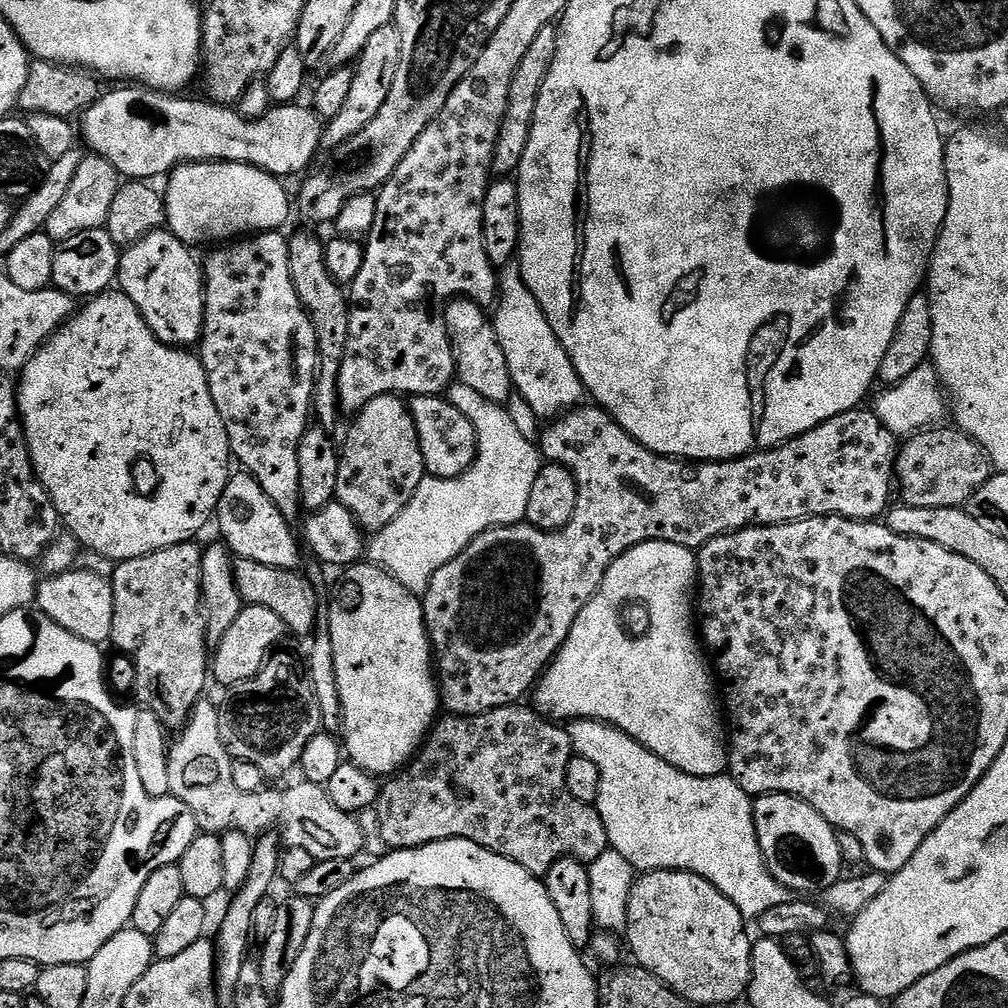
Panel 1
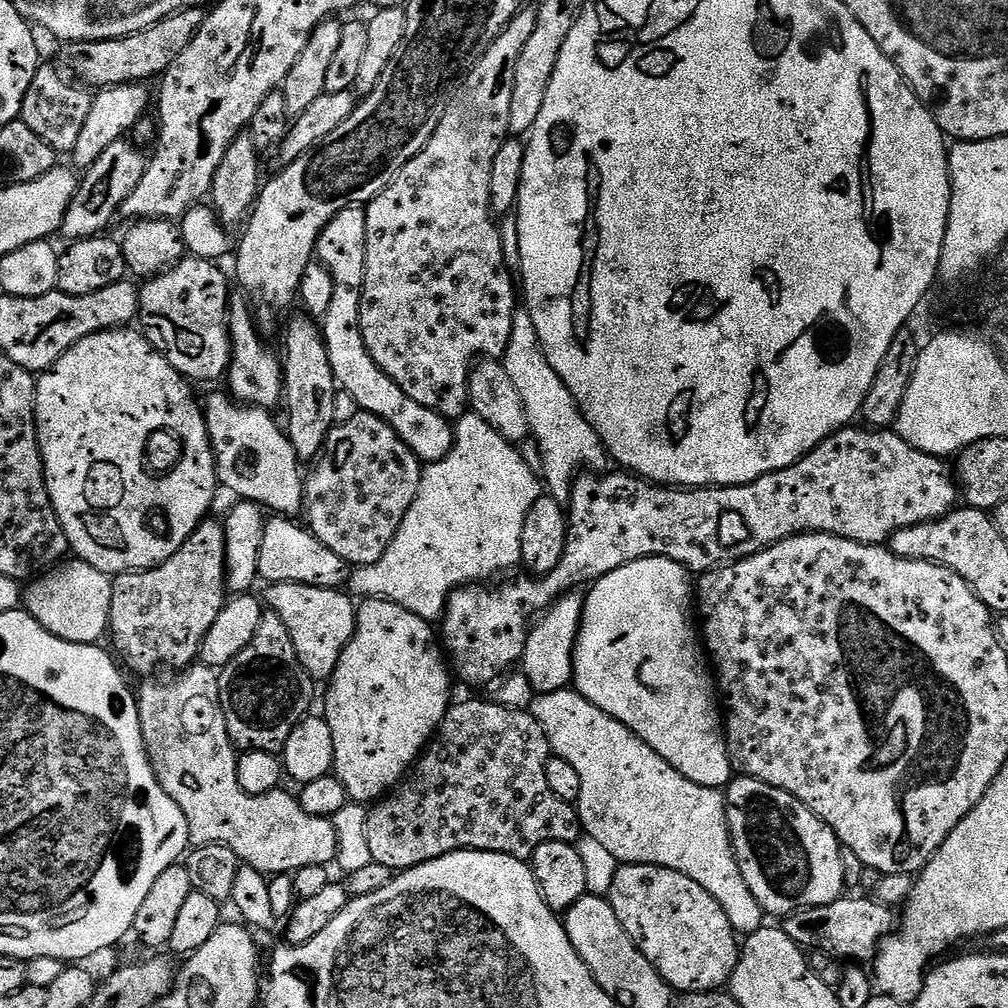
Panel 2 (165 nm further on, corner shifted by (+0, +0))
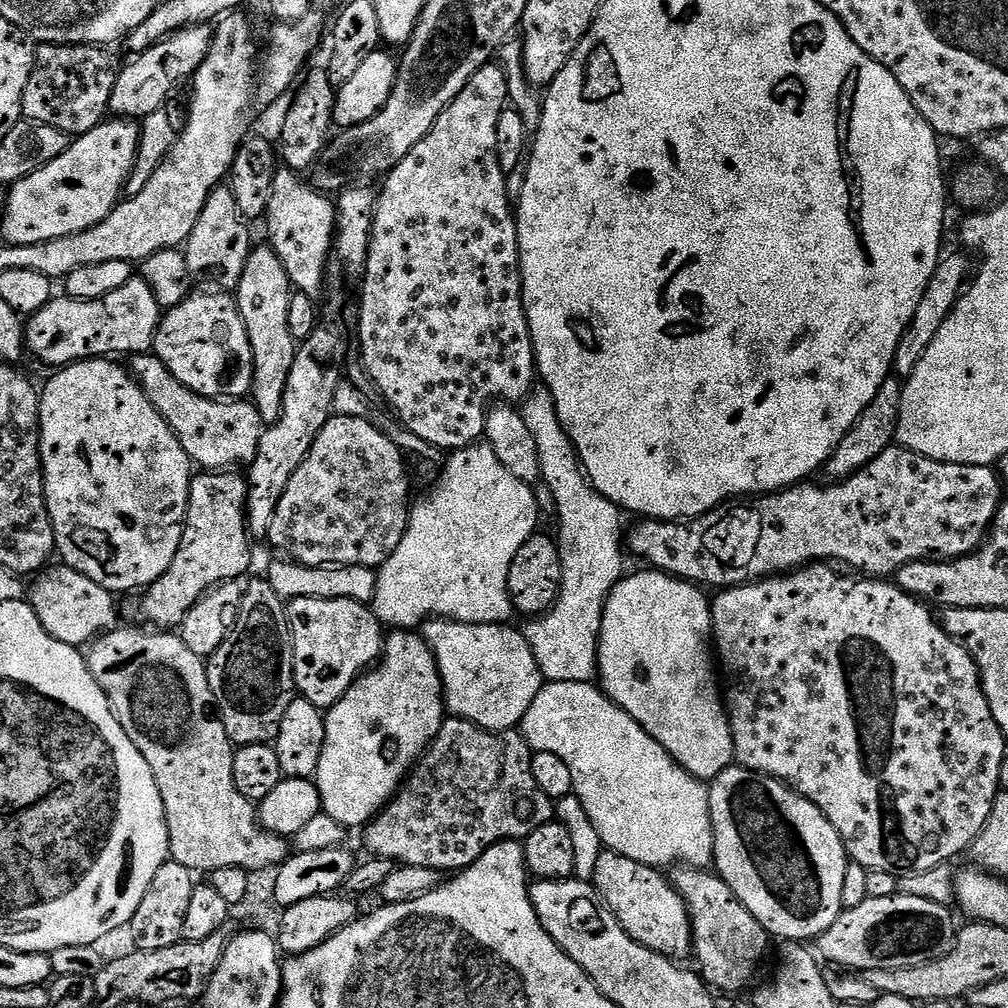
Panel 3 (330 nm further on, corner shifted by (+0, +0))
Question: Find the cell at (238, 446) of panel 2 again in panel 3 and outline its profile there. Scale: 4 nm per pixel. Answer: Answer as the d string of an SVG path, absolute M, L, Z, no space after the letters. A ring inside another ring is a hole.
M154 354L133 355L130 371L146 398L150 398L158 414L162 414L170 430L174 430L188 457L201 469L228 470L240 466L236 464L251 465L260 445L262 431L262 421L255 404L244 398L212 400L208 396L200 396L182 386L182 382L178 382L178 378L174 378L171 370Z

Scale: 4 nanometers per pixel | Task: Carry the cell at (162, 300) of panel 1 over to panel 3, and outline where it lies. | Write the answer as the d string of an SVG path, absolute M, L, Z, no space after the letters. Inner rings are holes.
M196 290L192 295L178 306L167 309L160 317L160 329L156 331L156 342L154 345L154 355L159 358L168 369L171 370L172 376L178 378L178 382L182 382L182 386L186 386L190 390L194 390L200 396L208 396L212 400L221 398L244 398L251 393L252 379L254 378L254 362L252 361L252 347L250 346L250 338L246 334L246 326L240 317L240 311L236 308L235 299L231 295L225 294L219 290Z

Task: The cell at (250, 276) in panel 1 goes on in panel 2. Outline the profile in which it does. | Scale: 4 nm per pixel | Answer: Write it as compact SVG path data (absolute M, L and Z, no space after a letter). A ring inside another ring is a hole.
M233 299L228 310L228 338L232 342L232 357L228 360L226 373L227 391L241 404L272 410L275 409L275 404L277 407L281 403L284 395L282 360L279 355L271 356L268 353L268 348L252 321L249 301L244 300Z

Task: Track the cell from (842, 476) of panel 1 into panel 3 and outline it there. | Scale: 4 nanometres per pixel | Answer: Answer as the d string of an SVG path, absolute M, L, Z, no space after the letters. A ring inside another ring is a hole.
M893 446L887 448L874 462L870 462L861 472L855 472L846 480L829 483L829 488L823 488L816 482L801 482L793 484L791 488L784 489L783 492L769 492L753 499L751 502L729 502L719 504L714 510L706 514L697 516L694 520L687 522L677 522L675 520L649 520L647 518L636 522L632 528L632 533L627 533L626 548L629 553L641 556L645 560L645 565L661 572L667 572L670 576L676 576L680 580L687 580L689 584L705 586L709 584L712 590L723 590L726 588L738 588L741 584L750 584L758 580L763 580L769 576L779 576L783 573L793 571L817 562L835 562L837 565L845 564L848 568L864 568L863 575L868 578L892 578L896 571L906 562L918 562L919 560L956 560L960 556L969 556L984 543L986 533L991 529L992 520L996 517L1002 497L1002 485L997 469L986 464L951 464L941 460L931 460L922 454L910 451L909 448Z

